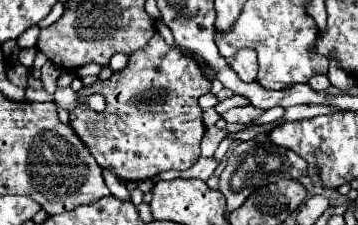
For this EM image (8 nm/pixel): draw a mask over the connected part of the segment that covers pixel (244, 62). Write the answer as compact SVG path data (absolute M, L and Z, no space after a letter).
M240 49L236 55L228 57L226 61L242 81L250 83L256 79L258 59L256 59L256 53L252 53L252 49Z

